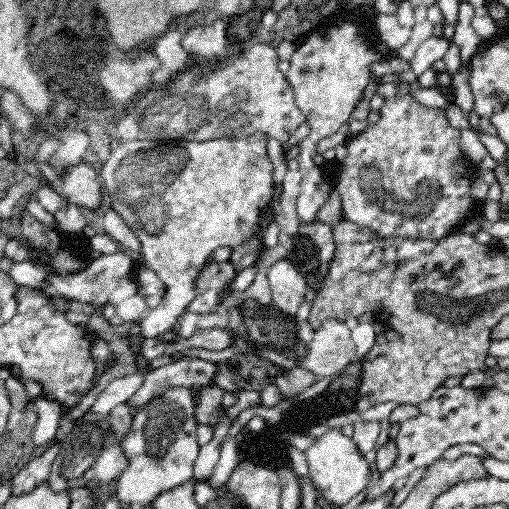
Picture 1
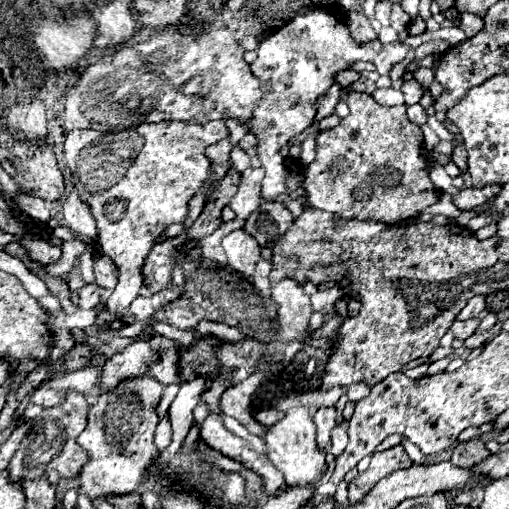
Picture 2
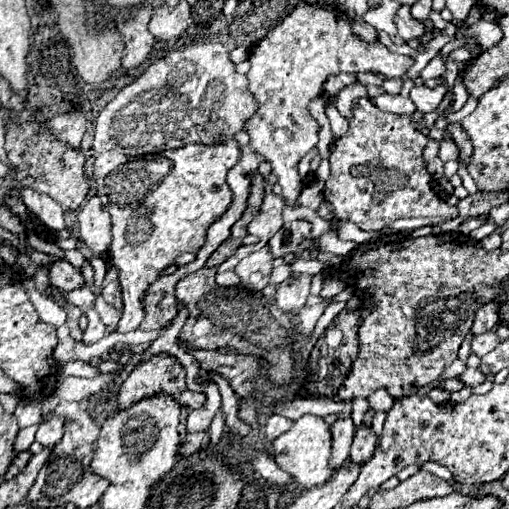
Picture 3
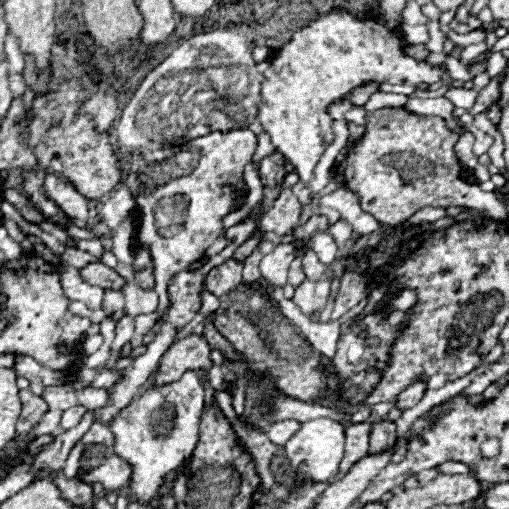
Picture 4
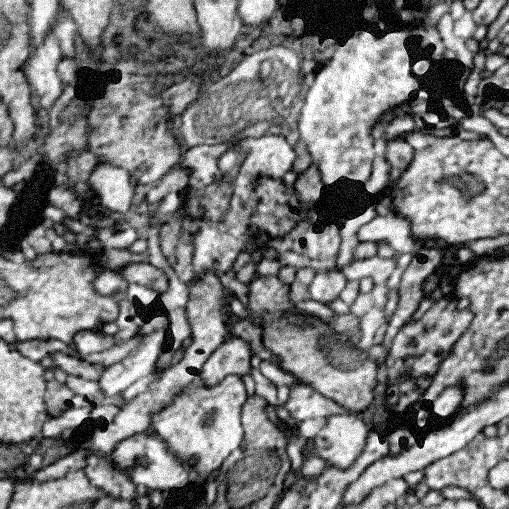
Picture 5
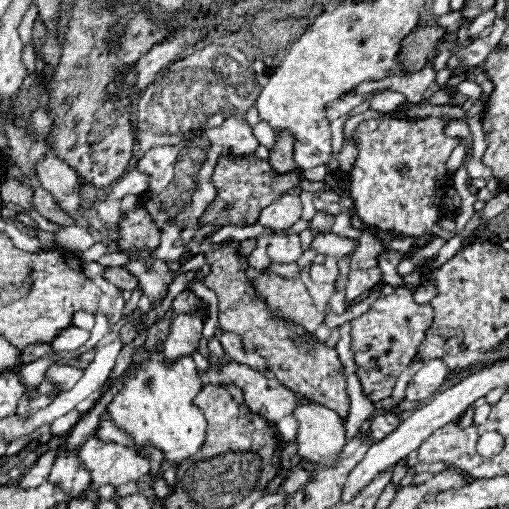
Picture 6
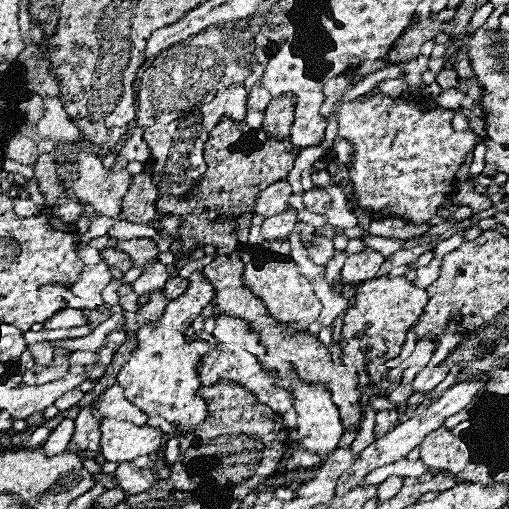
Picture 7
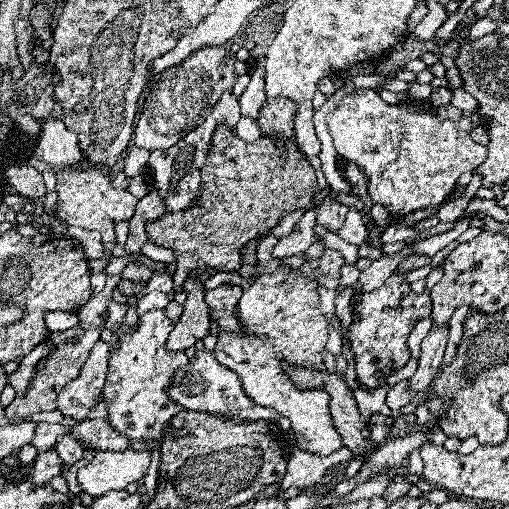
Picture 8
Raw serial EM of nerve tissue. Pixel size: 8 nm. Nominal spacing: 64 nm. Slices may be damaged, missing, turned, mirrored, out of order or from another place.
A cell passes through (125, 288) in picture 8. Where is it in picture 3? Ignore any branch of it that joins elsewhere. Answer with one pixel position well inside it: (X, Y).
(63, 276)

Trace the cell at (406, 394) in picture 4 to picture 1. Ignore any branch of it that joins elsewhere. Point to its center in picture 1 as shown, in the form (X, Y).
(403, 414)

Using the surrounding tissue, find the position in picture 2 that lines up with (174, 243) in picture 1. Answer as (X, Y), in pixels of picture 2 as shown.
(131, 230)

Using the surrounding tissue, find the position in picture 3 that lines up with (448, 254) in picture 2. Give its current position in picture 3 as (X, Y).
(449, 266)

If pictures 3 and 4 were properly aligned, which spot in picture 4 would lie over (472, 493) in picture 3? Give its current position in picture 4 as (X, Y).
(504, 488)

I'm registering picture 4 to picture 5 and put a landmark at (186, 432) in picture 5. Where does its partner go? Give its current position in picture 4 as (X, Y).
(138, 428)

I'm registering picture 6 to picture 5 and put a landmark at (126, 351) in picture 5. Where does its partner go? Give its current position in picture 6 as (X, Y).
(100, 347)

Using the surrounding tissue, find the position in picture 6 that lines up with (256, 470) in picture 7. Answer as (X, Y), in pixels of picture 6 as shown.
(257, 481)

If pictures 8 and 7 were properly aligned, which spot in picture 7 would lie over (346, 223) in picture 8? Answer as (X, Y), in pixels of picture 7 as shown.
(332, 206)

